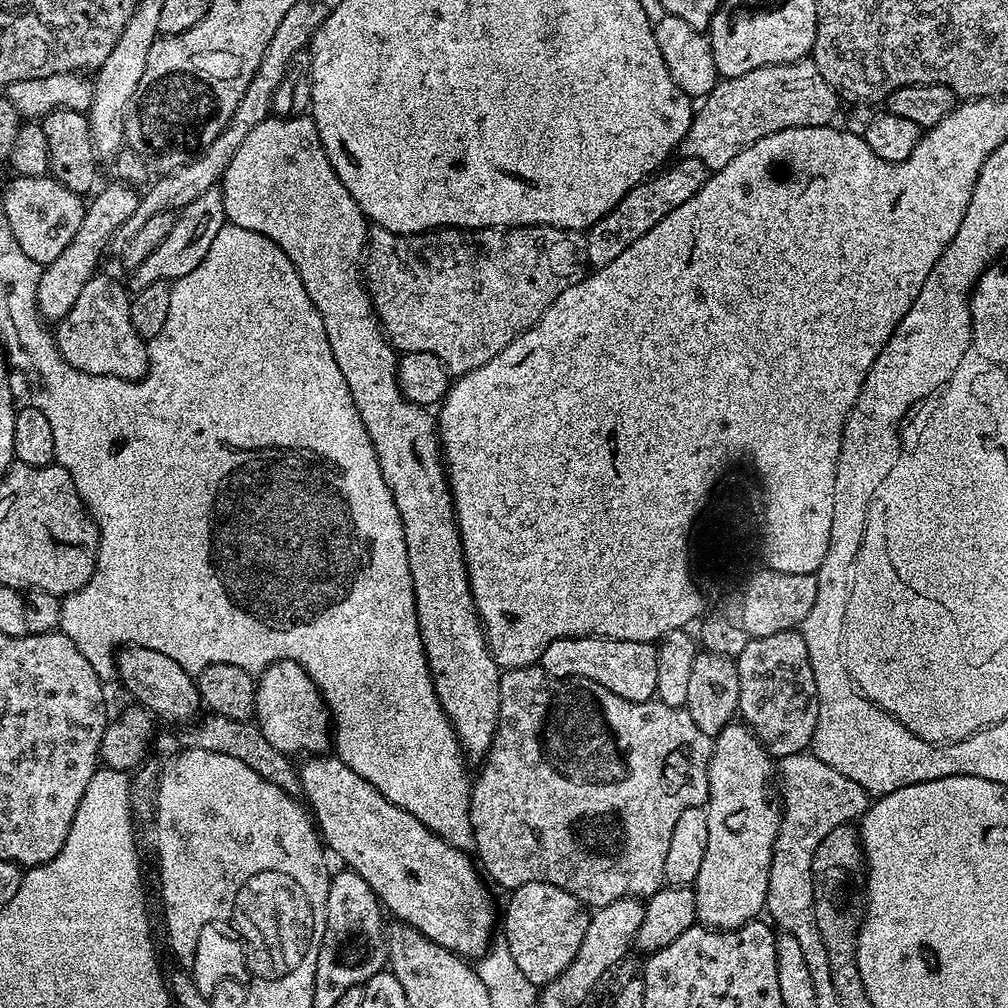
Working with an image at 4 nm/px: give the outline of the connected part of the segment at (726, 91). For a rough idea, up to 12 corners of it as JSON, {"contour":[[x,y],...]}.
{"contour":[[811,58],[721,79],[684,156],[709,170],[842,104]]}

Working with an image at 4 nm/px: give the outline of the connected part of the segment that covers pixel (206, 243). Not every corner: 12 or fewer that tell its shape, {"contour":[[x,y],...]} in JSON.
{"contour":[[219,187],[179,209],[131,287],[186,278],[226,223]]}

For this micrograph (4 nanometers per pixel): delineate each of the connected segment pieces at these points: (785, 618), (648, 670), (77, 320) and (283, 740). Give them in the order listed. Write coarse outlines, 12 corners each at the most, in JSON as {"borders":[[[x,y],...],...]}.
{"borders":[[[753,571],[738,623],[749,637],[799,629],[813,574]],[[564,636],[538,664],[593,680],[634,702],[653,699],[657,645]],[[97,274],[55,325],[60,356],[95,376],[141,380],[148,345],[130,292]],[[293,660],[256,680],[255,723],[296,758],[330,748],[320,688]]]}

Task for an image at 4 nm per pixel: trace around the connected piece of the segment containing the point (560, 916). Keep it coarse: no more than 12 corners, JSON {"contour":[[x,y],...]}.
{"contour":[[546,882],[511,889],[503,943],[537,986],[557,979],[589,909]]}

